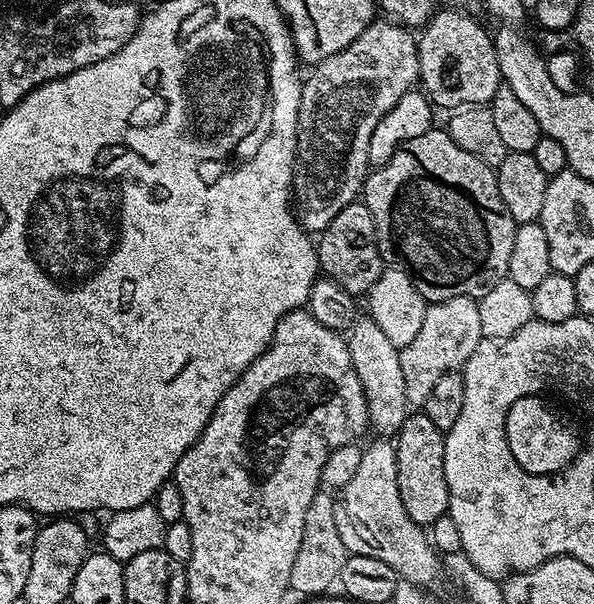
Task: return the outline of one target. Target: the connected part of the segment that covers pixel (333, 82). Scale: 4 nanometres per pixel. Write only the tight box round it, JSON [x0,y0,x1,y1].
[293,22,420,234]

